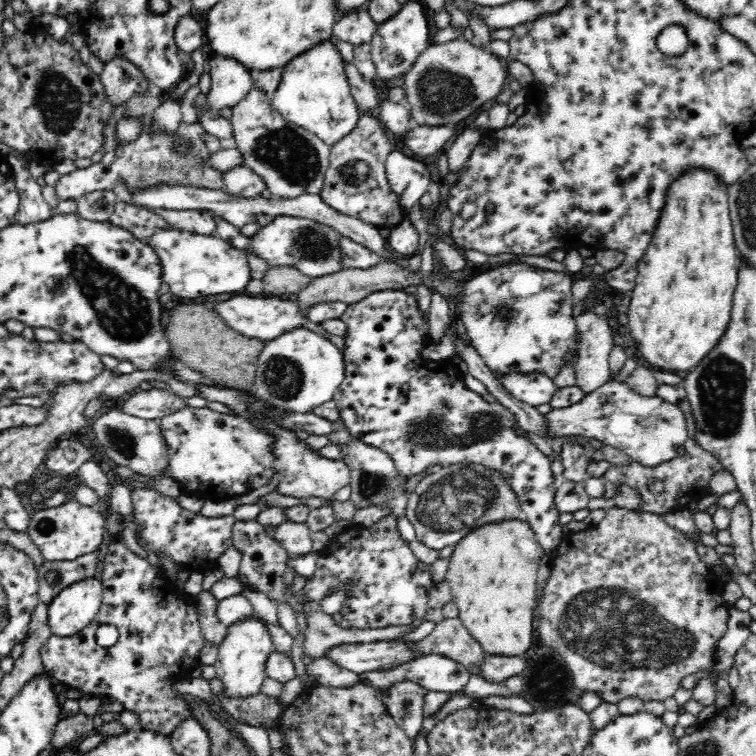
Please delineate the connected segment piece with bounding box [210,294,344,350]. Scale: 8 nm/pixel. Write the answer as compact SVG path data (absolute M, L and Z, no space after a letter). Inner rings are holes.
M238 294L226 300L226 302L213 304L210 307L212 310L216 310L216 313L221 316L229 328L234 328L236 332L244 334L248 338L258 338L264 343L278 338L278 336L282 336L286 332L302 328L330 340L332 344L341 350L344 347L344 338L326 332L321 324L314 324L307 318L307 312L299 304L290 302L290 300L282 300L278 296L271 297L268 295L263 298L256 298L252 294Z

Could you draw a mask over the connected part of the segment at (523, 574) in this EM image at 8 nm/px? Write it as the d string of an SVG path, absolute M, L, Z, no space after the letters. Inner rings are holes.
M523 517L518 519L506 519L505 521L486 523L477 529L466 533L462 540L456 544L451 556L449 557L449 570L445 576L448 586L451 588L452 601L458 607L458 616L462 624L470 631L470 635L482 645L482 650L486 654L518 656L524 654L532 644L534 636L536 636L536 608L538 603L537 579L539 574L540 561L546 554L542 545L538 543L536 533L532 527L528 525L528 521Z

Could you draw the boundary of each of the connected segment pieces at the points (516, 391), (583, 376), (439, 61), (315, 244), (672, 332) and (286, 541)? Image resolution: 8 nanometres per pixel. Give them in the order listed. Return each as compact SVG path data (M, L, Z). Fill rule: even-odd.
M542 371L536 374L504 374L504 376L499 375L498 378L512 396L533 407L549 403L559 389L554 379L549 378Z
M585 310L575 326L581 340L575 362L576 386L587 395L611 379L609 359L614 338L609 323L594 312Z
M455 38L445 43L431 43L428 45L414 61L414 64L407 70L403 78L403 89L405 93L404 103L410 107L411 121L417 125L444 126L460 122L468 118L472 112L480 108L484 102L492 101L502 94L504 88L508 86L511 75L508 69L504 69L501 58L490 51L476 46L476 44Z
M213 214L216 220L216 231L214 234L222 240L229 242L238 250L249 250L253 255L266 260L268 266L293 266L308 277L321 277L344 269L341 266L341 252L339 251L339 240L341 234L331 226L320 224L309 218L300 218L288 214L278 214L262 226L256 234L246 237L240 233L240 229Z
M704 167L686 169L667 190L652 240L638 262L628 310L630 333L638 351L655 369L681 375L689 373L714 350L729 326L740 255L729 215L728 192L728 186L718 174Z
M286 521L274 527L274 540L285 548L290 557L312 553L311 530L306 523Z

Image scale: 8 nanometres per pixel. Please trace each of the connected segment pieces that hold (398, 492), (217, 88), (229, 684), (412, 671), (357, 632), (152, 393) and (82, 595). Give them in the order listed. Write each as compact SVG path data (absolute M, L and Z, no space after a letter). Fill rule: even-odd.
M357 439L348 444L341 444L339 447L343 461L350 467L351 494L349 500L358 509L372 505L384 505L384 507L390 507L390 514L396 518L404 517L409 495L402 490L401 486L407 482L408 478L399 474L390 455Z
M215 54L206 66L211 76L211 88L207 94L210 110L234 108L253 90L250 69L240 61Z
M260 617L248 618L228 626L228 634L218 646L218 656L213 664L217 677L223 686L223 696L228 698L248 698L261 692L261 686L267 677L265 666L269 654L274 651L273 642L267 626Z
M439 654L417 656L414 660L405 662L393 669L368 671L359 674L362 684L377 689L392 688L397 682L411 680L412 682L420 683L427 690L435 690L449 694L462 690L468 684L471 676L472 673L466 666L456 662L453 658L446 658Z
M312 606L306 612L304 652L312 658L322 657L329 649L346 643L373 643L404 638L414 630L412 625L389 626L381 629L343 629L329 614Z
M170 388L137 390L121 399L122 413L144 419L161 419L167 414L188 407L185 398L176 396Z
M85 579L66 586L47 605L48 624L52 634L72 636L85 629L94 620L103 603L101 580Z

